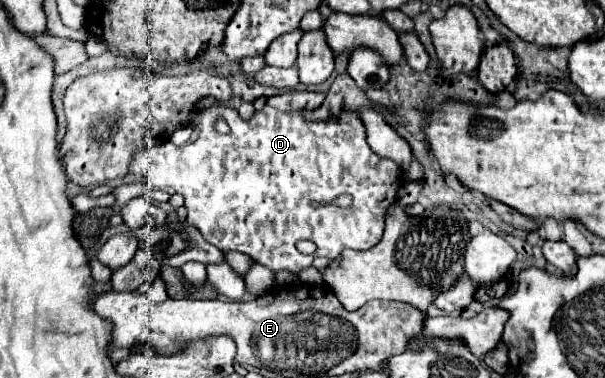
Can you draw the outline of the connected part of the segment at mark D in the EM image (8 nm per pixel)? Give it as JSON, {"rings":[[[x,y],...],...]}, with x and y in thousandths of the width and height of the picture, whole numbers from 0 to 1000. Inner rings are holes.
{"rings":[[[352,278],[339,294],[329,294],[326,299],[326,315],[322,315],[322,331],[329,336],[329,362],[316,378],[316,384],[306,384],[306,389],[289,389],[283,373],[276,378],[266,378],[266,384],[256,384],[256,389],[240,389],[240,437],[236,437],[236,471],[240,479],[253,479],[255,500],[276,500],[286,497],[293,511],[299,511],[306,521],[306,548],[309,548],[309,590],[322,606],[332,611],[332,622],[355,653],[369,659],[369,664],[395,664],[395,669],[405,669],[412,675],[415,685],[421,685],[425,696],[445,706],[448,717],[498,717],[504,706],[514,701],[517,690],[517,675],[501,675],[498,664],[491,664],[488,643],[498,638],[498,632],[511,632],[524,648],[524,664],[521,675],[531,675],[531,680],[540,680],[540,685],[554,685],[557,675],[564,675],[567,659],[597,659],[597,664],[607,664],[613,653],[620,653],[630,627],[633,627],[633,595],[636,595],[636,558],[640,548],[646,542],[646,526],[653,532],[653,511],[656,511],[656,495],[663,484],[663,447],[656,442],[656,431],[650,431],[646,421],[633,421],[626,415],[623,405],[613,399],[613,389],[607,384],[603,373],[603,336],[597,325],[597,315],[577,294],[577,299],[564,299],[560,315],[537,315],[537,320],[504,320],[498,310],[494,294],[488,299],[464,299],[445,278],[438,278],[428,299],[421,299],[415,315],[402,320],[395,310],[392,294],[385,288],[375,288],[375,283],[365,283],[365,278]],[[362,304],[375,320],[379,331],[379,352],[375,357],[365,357],[362,347],[355,347],[355,320],[362,315]],[[560,516],[580,516],[580,542],[577,548],[564,548],[554,537],[554,526]],[[517,532],[534,532],[531,548],[514,548]]]}

